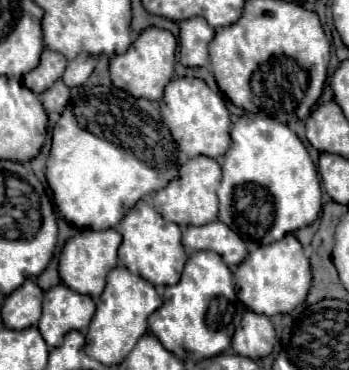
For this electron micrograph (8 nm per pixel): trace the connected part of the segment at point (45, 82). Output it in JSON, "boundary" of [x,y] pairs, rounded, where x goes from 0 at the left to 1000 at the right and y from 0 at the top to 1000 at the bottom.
{"boundary":[[[123,132],[117,143],[117,170],[112,181],[100,181],[95,192],[83,192],[66,208],[66,224],[100,246],[100,251],[123,251],[135,235],[146,235],[163,214],[175,214],[181,192],[192,181],[192,159],[181,149],[169,149],[163,138],[146,132]]]}

